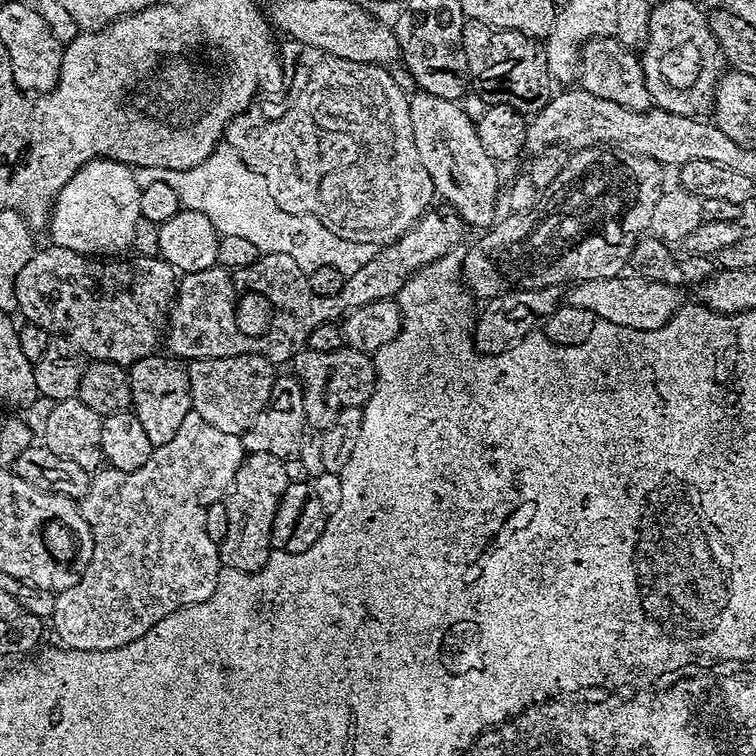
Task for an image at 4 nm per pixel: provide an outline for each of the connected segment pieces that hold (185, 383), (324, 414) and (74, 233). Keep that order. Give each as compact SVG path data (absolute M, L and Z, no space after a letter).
M153 354L134 362L128 368L130 390L132 391L131 411L136 413L138 422L146 429L150 442L155 446L170 442L178 426L193 412L190 398L190 378L187 367L171 355Z
M347 346L338 350L319 352L305 347L296 352L290 361L291 375L299 380L302 386L302 402L304 403L304 419L310 427L323 429L343 410L347 404L363 405L372 393L372 385L376 367L372 365L372 356Z
M103 158L84 164L76 171L75 179L69 181L54 196L54 211L46 224L46 229L48 228L49 234L52 235L51 243L57 248L74 250L87 257L116 258L127 253L134 242L134 225L141 216L141 187L142 185L136 180L135 171L127 164Z

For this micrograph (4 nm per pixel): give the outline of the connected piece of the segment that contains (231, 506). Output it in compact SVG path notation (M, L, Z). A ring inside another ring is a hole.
M249 452L238 466L228 494L222 503L226 506L226 538L218 547L220 563L223 567L233 568L239 572L256 572L268 560L273 547L272 522L278 510L278 502L288 489L284 460L274 454Z

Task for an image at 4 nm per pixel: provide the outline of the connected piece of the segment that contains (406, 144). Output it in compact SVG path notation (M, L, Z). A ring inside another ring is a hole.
M304 48L301 56L296 60L296 69L292 72L292 81L288 84L288 105L284 108L281 116L276 116L273 120L267 120L262 113L257 110L247 110L241 112L239 116L233 118L225 128L223 139L234 150L238 150L238 158L250 166L262 178L266 178L266 190L270 190L270 198L282 210L290 214L302 214L303 216L313 216L318 218L338 238L354 240L359 244L370 244L373 246L385 246L399 239L401 234L408 231L417 220L420 219L433 205L434 189L430 182L430 174L426 174L426 166L418 158L418 146L414 146L414 126L410 126L410 106L408 105L410 96L406 91L400 89L400 84L388 73L387 67L379 64L363 64L362 62L352 62L346 58L340 58L329 52L323 52L317 48Z

